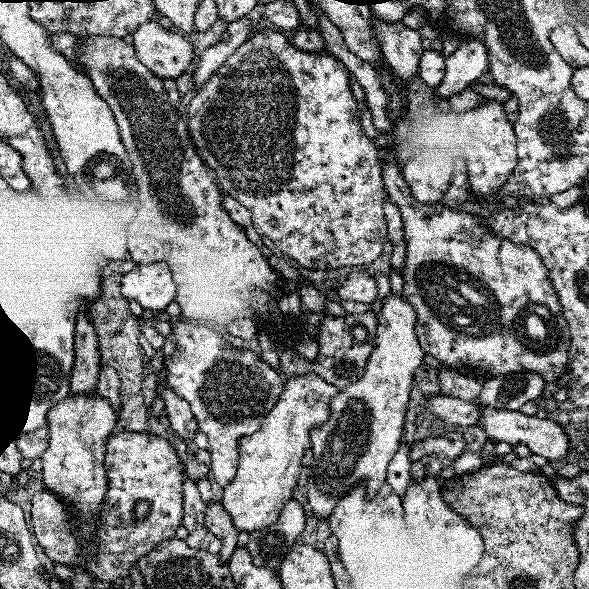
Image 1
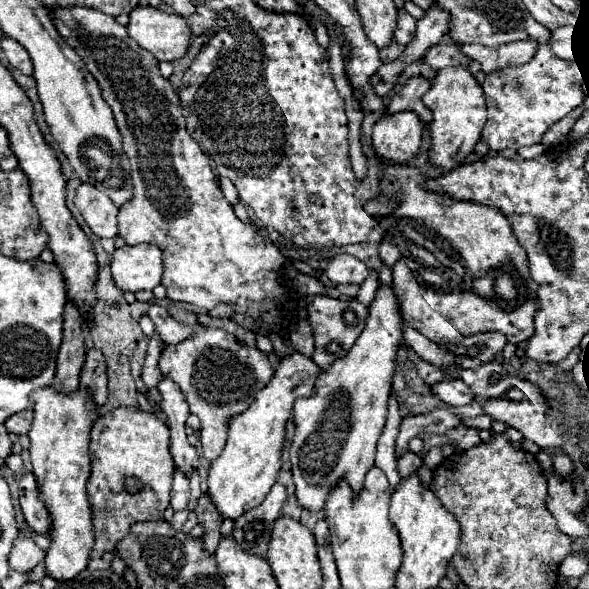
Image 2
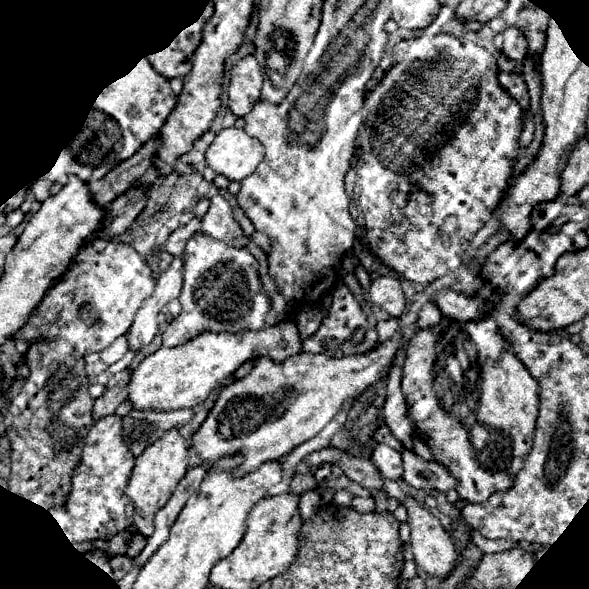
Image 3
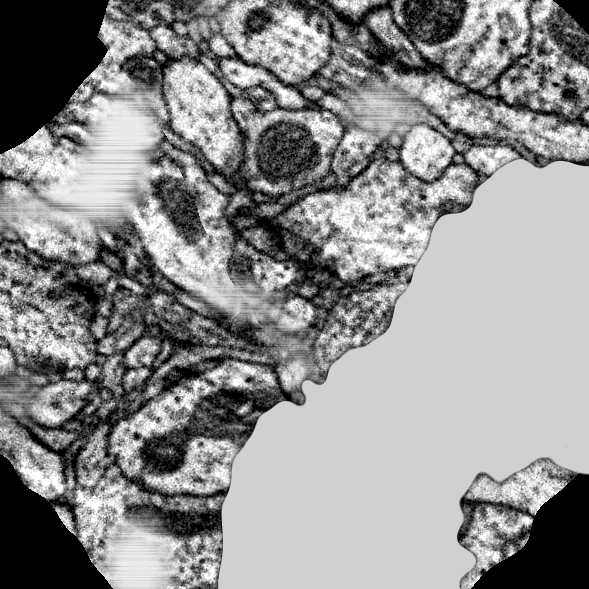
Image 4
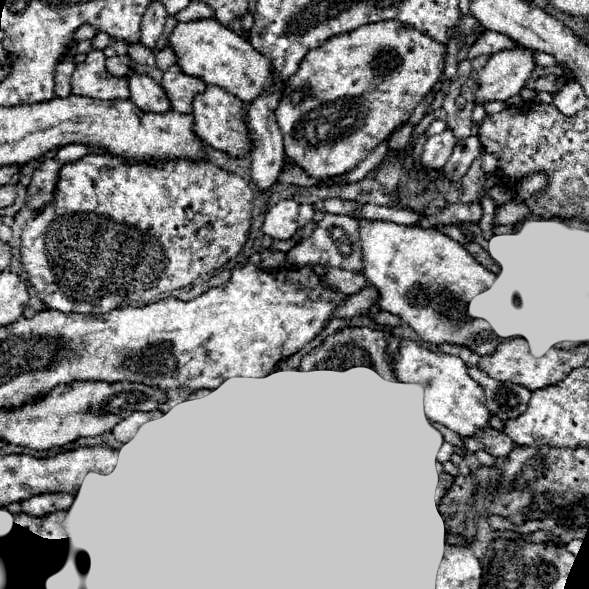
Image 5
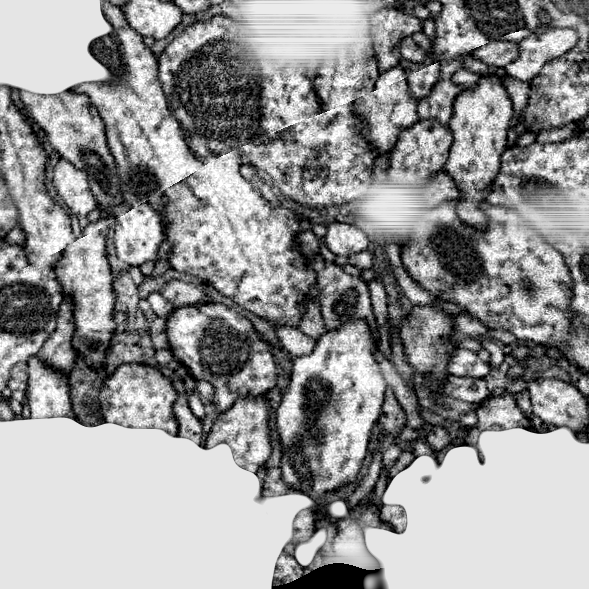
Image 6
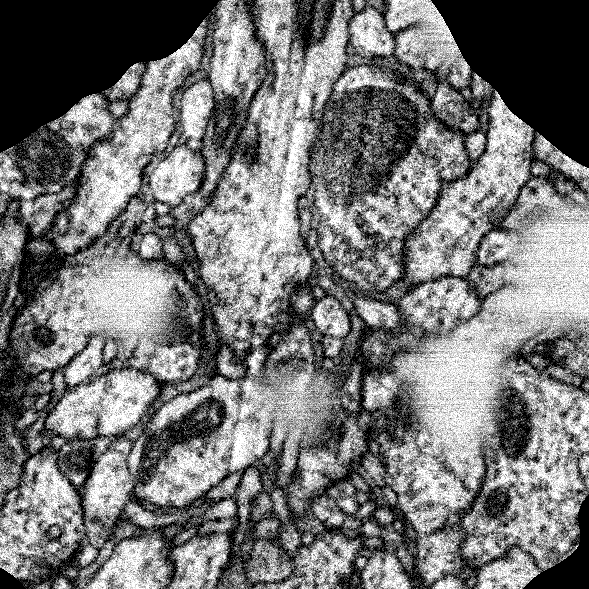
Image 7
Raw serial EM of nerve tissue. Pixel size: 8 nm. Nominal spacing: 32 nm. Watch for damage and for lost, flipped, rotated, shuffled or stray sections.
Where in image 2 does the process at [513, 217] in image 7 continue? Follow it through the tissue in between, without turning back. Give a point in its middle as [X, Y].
[377, 8]

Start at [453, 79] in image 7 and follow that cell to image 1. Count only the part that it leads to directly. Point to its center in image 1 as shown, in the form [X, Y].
[283, 14]

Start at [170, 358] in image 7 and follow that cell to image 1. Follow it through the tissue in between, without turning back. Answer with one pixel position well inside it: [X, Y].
[229, 390]

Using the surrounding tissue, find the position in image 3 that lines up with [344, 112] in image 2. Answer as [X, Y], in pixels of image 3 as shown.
[492, 211]

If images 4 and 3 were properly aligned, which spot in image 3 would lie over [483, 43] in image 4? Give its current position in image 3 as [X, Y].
[127, 90]

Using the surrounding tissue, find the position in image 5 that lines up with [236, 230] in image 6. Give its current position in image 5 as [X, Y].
[239, 322]

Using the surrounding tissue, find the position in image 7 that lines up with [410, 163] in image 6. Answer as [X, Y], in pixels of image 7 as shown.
[431, 302]

